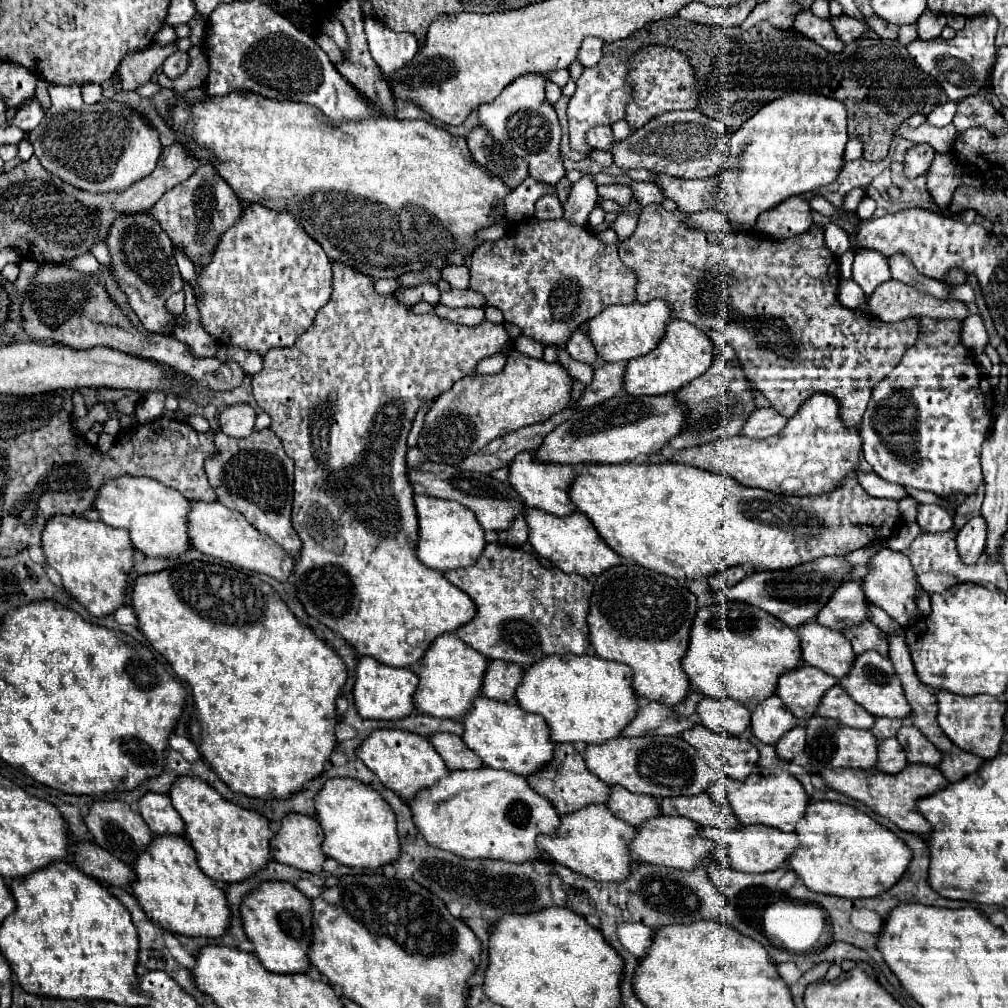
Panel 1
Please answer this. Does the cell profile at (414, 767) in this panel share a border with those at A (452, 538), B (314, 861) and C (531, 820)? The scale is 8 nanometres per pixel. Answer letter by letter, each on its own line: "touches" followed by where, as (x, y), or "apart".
A: apart
B: apart
C: touches (427, 787)

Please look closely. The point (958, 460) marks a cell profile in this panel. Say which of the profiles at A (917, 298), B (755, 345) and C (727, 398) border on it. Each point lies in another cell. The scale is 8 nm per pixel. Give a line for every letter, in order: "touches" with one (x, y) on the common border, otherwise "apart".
A: touches (940, 319)
B: touches (890, 372)
C: apart

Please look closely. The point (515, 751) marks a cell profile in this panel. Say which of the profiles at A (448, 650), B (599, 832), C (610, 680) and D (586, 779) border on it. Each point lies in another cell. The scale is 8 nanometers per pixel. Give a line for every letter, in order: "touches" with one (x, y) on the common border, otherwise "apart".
A: touches (470, 706)
B: apart
C: touches (538, 715)
D: touches (544, 764)

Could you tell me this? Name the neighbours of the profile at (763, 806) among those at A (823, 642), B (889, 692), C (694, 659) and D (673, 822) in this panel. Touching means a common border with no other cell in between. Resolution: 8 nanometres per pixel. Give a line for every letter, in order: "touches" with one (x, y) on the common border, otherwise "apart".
A: apart
B: apart
C: apart
D: apart

